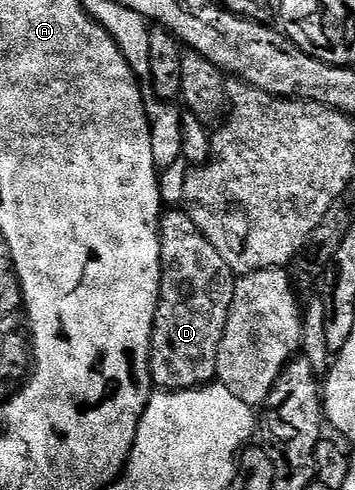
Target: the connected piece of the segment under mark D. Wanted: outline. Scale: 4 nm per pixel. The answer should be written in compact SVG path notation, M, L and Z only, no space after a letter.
M170 209L158 224L160 233L160 257L162 258L162 280L158 294L158 308L150 338L150 377L155 388L164 391L190 391L193 387L205 387L215 382L218 370L216 357L224 329L228 325L228 313L232 309L232 297L236 276L234 270L216 253L216 249L196 229L185 210Z

